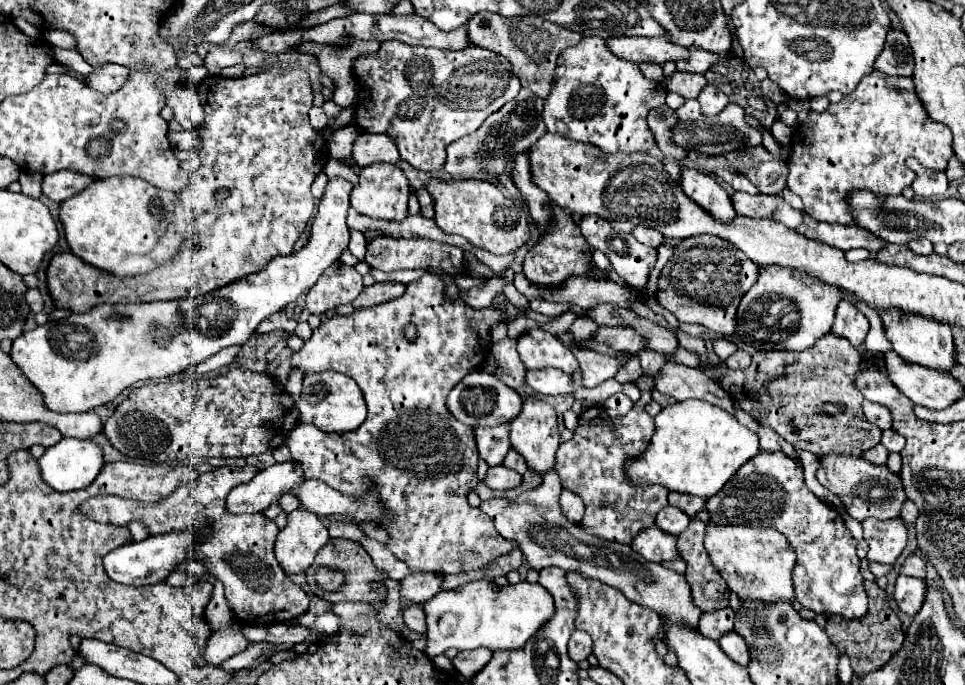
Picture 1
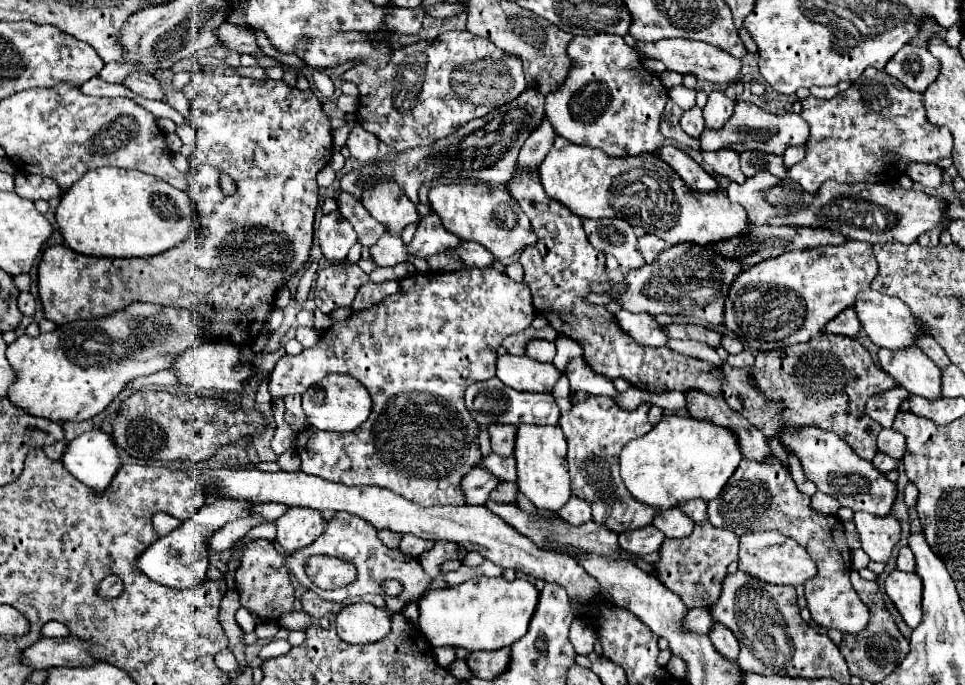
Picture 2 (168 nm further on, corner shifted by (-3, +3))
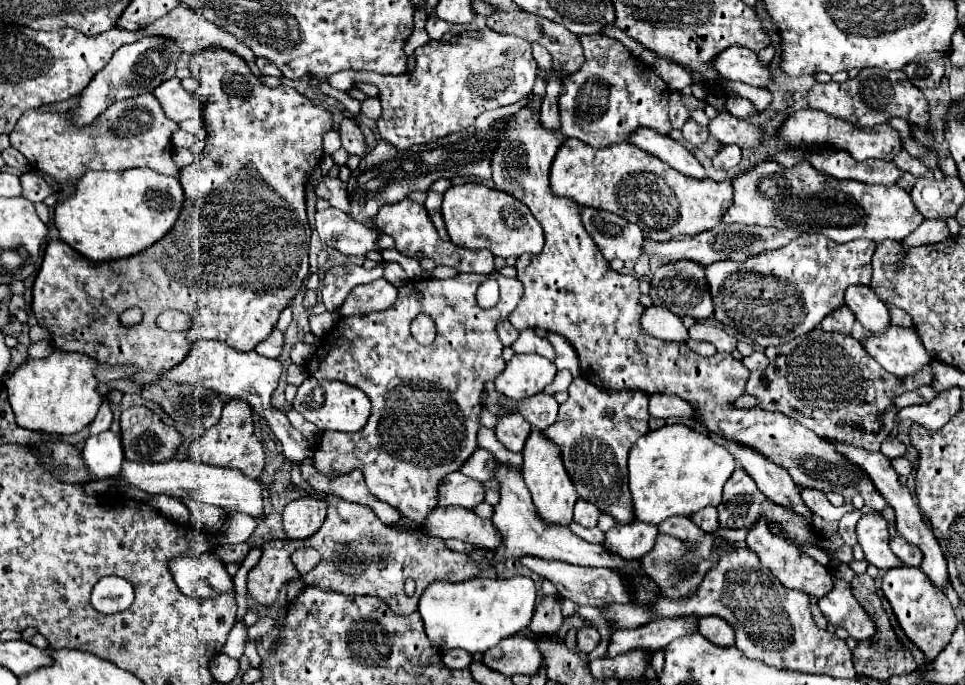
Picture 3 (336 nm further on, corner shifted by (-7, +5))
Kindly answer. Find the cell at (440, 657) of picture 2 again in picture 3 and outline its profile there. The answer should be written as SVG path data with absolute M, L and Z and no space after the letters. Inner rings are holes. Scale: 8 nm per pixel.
M447 650L443 654L443 664L447 668L467 668L471 664L471 654L465 650Z

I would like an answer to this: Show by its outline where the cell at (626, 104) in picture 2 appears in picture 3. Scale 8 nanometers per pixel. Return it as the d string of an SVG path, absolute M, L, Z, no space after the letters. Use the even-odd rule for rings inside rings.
M605 34L579 36L579 40L583 46L585 64L579 68L579 72L567 76L561 84L561 132L565 136L579 138L593 148L627 142L639 128L651 128L659 134L669 134L669 86L655 78L651 70L641 70L639 62L619 40Z

